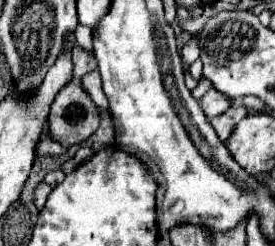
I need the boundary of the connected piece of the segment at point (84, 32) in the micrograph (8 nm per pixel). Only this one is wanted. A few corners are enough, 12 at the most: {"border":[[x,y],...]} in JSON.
{"border":[[87,25],[75,29],[77,43],[83,43],[89,53],[93,35]]}

